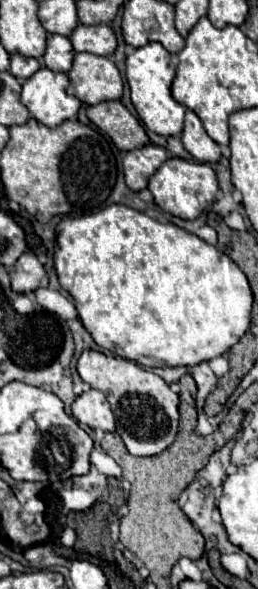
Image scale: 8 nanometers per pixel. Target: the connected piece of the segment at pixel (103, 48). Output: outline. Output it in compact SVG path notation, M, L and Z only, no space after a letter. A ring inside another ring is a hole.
M78 25L70 35L74 51L88 51L94 55L112 55L116 37L108 25Z

